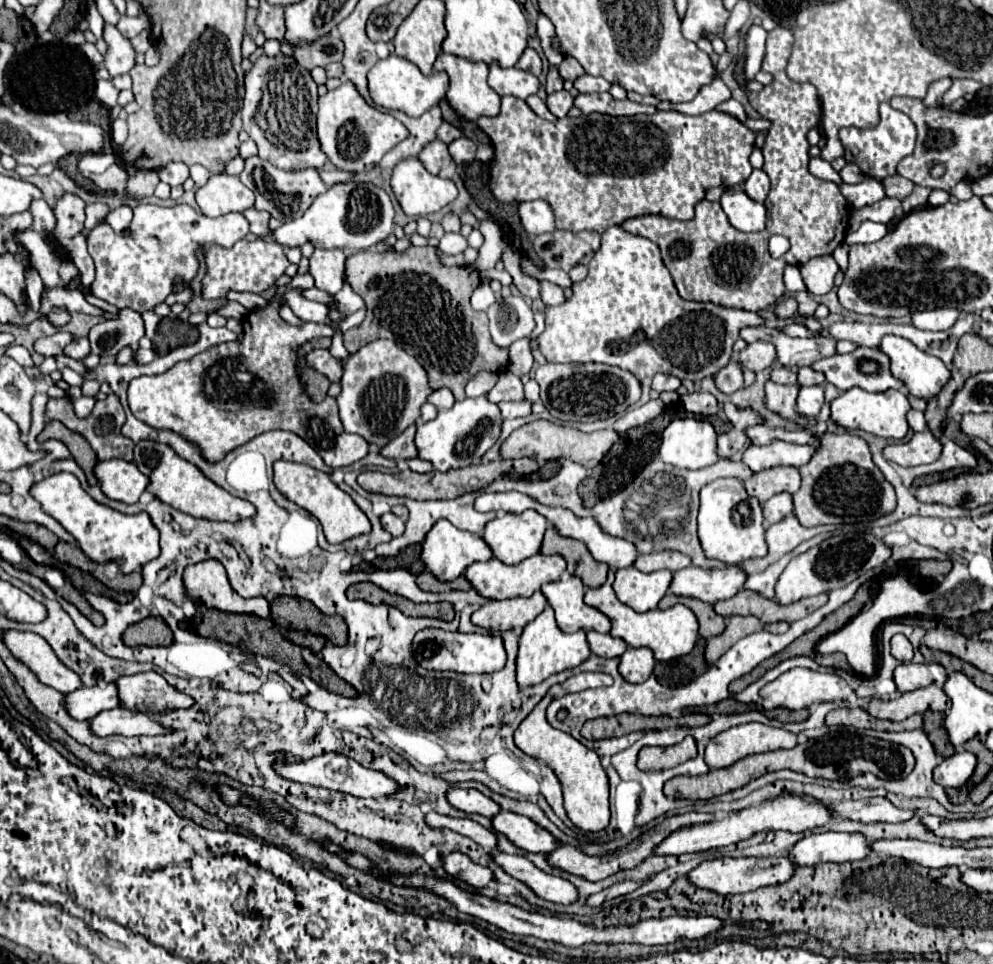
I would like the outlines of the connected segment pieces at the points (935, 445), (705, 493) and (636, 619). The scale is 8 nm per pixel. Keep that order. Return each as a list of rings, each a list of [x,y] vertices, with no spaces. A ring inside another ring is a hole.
[[[926,429],[922,433],[914,433],[914,437],[906,443],[892,443],[882,449],[882,455],[888,461],[894,461],[902,467],[916,467],[924,463],[932,463],[940,455],[940,441]]]
[[[716,479],[700,491],[700,513],[698,513],[698,539],[708,559],[718,559],[726,565],[740,565],[746,559],[758,559],[766,555],[764,541],[764,517],[756,499],[748,499],[748,493],[740,479]],[[748,507],[746,515],[740,509]]]
[[[612,575],[608,577],[608,581],[602,587],[586,589],[584,603],[590,607],[596,607],[600,613],[608,615],[608,619],[612,621],[612,631],[610,631],[612,637],[624,639],[630,647],[650,647],[656,661],[670,661],[670,659],[688,655],[698,637],[698,621],[688,607],[674,605],[666,611],[654,609],[654,611],[646,611],[646,613],[636,613],[634,609],[630,609],[628,605],[624,605],[616,599],[614,589],[612,589]]]

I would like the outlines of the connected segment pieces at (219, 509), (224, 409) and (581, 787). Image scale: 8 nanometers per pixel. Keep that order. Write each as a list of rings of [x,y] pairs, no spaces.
[[[148,439],[136,443],[134,463],[150,479],[146,491],[152,493],[162,503],[166,503],[166,505],[170,505],[170,507],[174,507],[174,509],[178,509],[186,515],[204,517],[204,519],[210,519],[210,521],[240,521],[240,519],[254,515],[252,503],[230,495],[228,491],[224,491],[222,487],[218,487],[216,483],[206,479],[194,465],[180,459],[168,445],[154,443],[154,441],[148,441]]]
[[[274,303],[250,311],[244,317],[242,341],[216,345],[190,361],[176,363],[162,375],[132,379],[128,385],[130,411],[154,429],[174,431],[198,445],[208,463],[222,461],[230,451],[264,431],[286,429],[316,449],[326,465],[352,465],[366,457],[366,439],[344,433],[336,399],[324,397],[324,401],[314,403],[298,373],[298,349],[306,341],[320,337],[334,337],[334,329],[316,323],[292,327],[280,319]]]
[[[578,673],[570,679],[566,679],[564,683],[554,685],[544,695],[544,699],[532,709],[532,713],[518,725],[518,729],[514,733],[514,743],[518,745],[520,751],[524,751],[526,755],[530,755],[534,759],[542,759],[556,773],[556,777],[558,777],[558,781],[562,783],[562,789],[564,789],[564,809],[566,809],[570,821],[586,833],[602,831],[610,823],[608,777],[606,777],[606,773],[600,765],[600,757],[592,749],[584,747],[572,735],[550,727],[550,723],[546,721],[546,707],[556,697],[576,693],[576,691],[584,691],[584,689],[590,689],[590,687],[606,687],[606,685],[612,685],[612,677],[606,675],[606,673]]]

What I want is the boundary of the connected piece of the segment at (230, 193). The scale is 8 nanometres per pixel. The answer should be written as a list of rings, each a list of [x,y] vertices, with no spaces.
[[[228,173],[210,175],[208,183],[196,189],[196,203],[206,217],[220,217],[230,211],[244,211],[254,205],[254,193]]]

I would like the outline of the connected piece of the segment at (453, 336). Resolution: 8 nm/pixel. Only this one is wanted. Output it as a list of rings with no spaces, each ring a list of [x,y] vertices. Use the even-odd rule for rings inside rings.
[[[410,247],[404,253],[380,253],[366,249],[346,259],[346,283],[364,299],[364,321],[344,333],[344,347],[356,353],[376,339],[394,339],[428,371],[432,389],[448,387],[456,401],[464,399],[466,383],[480,371],[502,373],[508,353],[494,345],[488,333],[486,313],[470,309],[470,295],[478,287],[478,271],[472,267],[440,265],[434,247]]]

